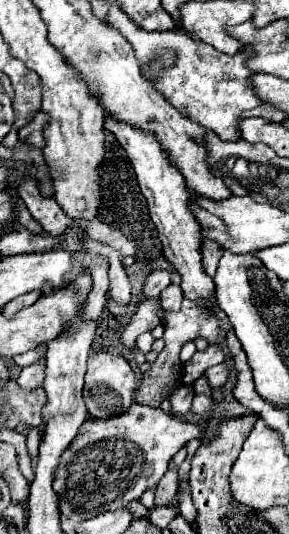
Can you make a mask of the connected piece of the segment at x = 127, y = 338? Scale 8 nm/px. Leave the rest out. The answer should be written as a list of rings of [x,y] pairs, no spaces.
[[[146,298],[144,302],[140,302],[138,306],[138,312],[132,316],[130,324],[124,328],[122,336],[120,336],[120,344],[124,344],[128,350],[136,350],[136,338],[142,334],[142,332],[148,332],[148,330],[154,330],[160,320],[156,316],[156,308],[160,306],[160,300],[152,300],[152,298]]]

